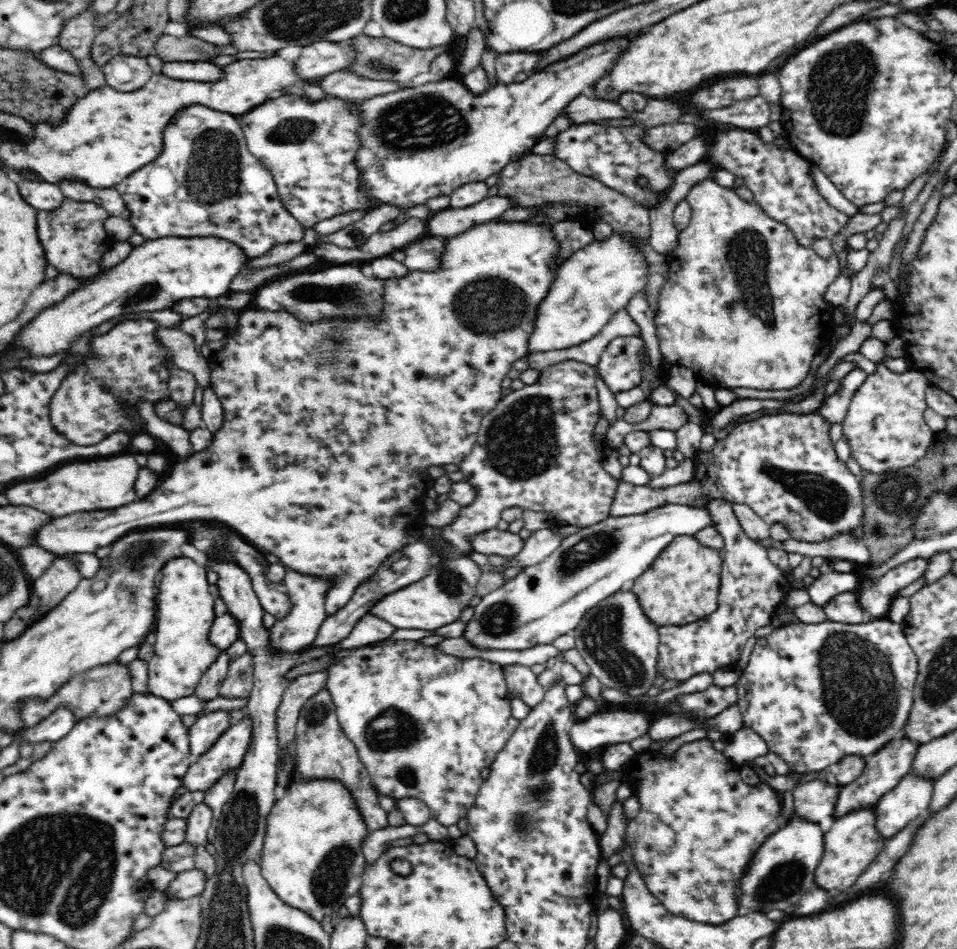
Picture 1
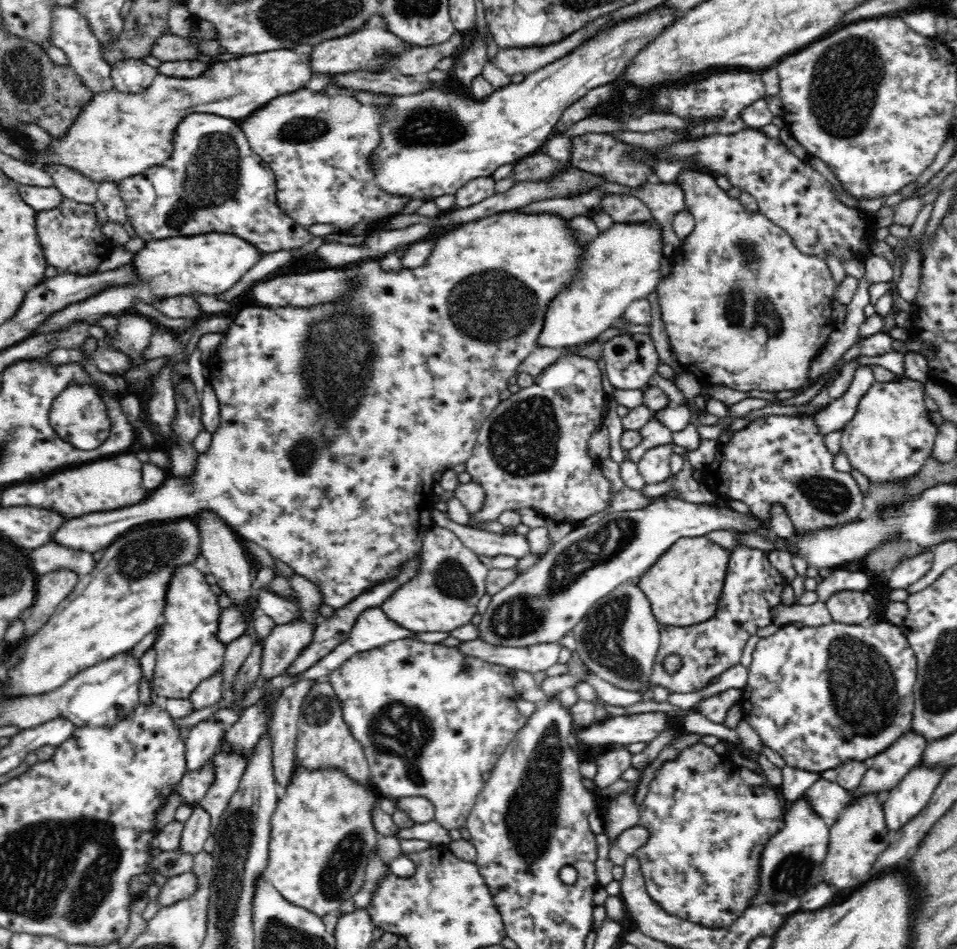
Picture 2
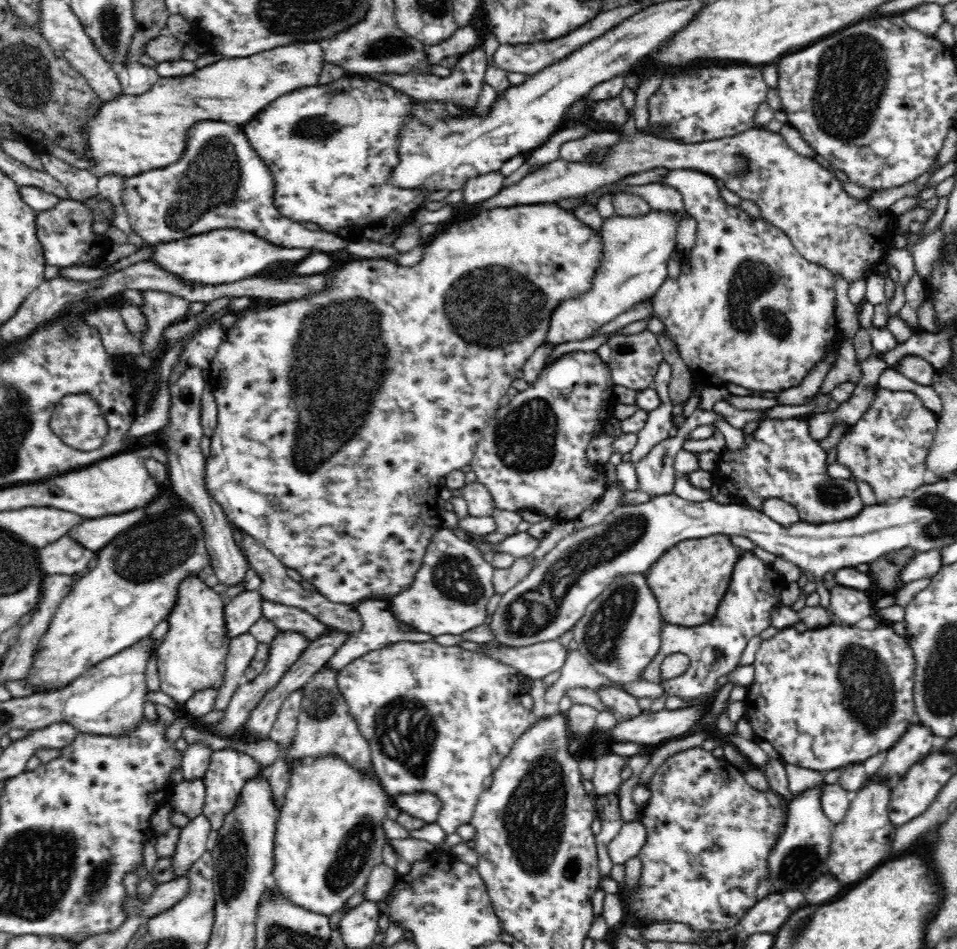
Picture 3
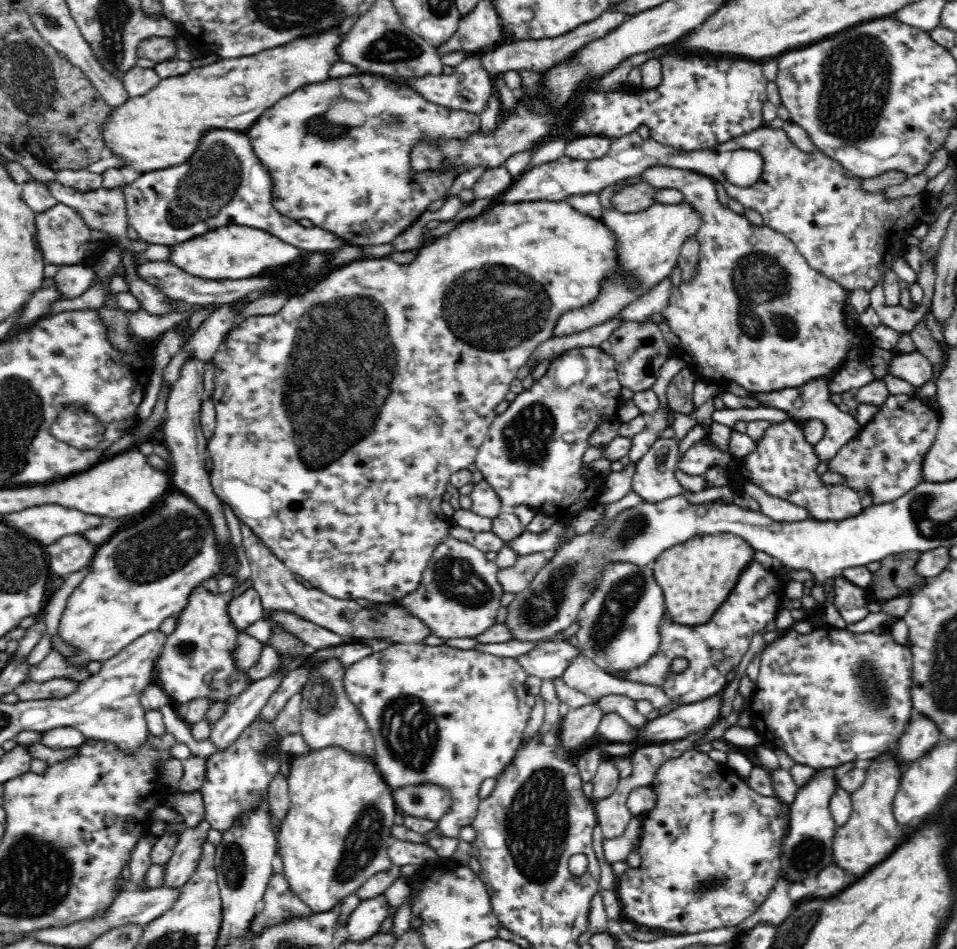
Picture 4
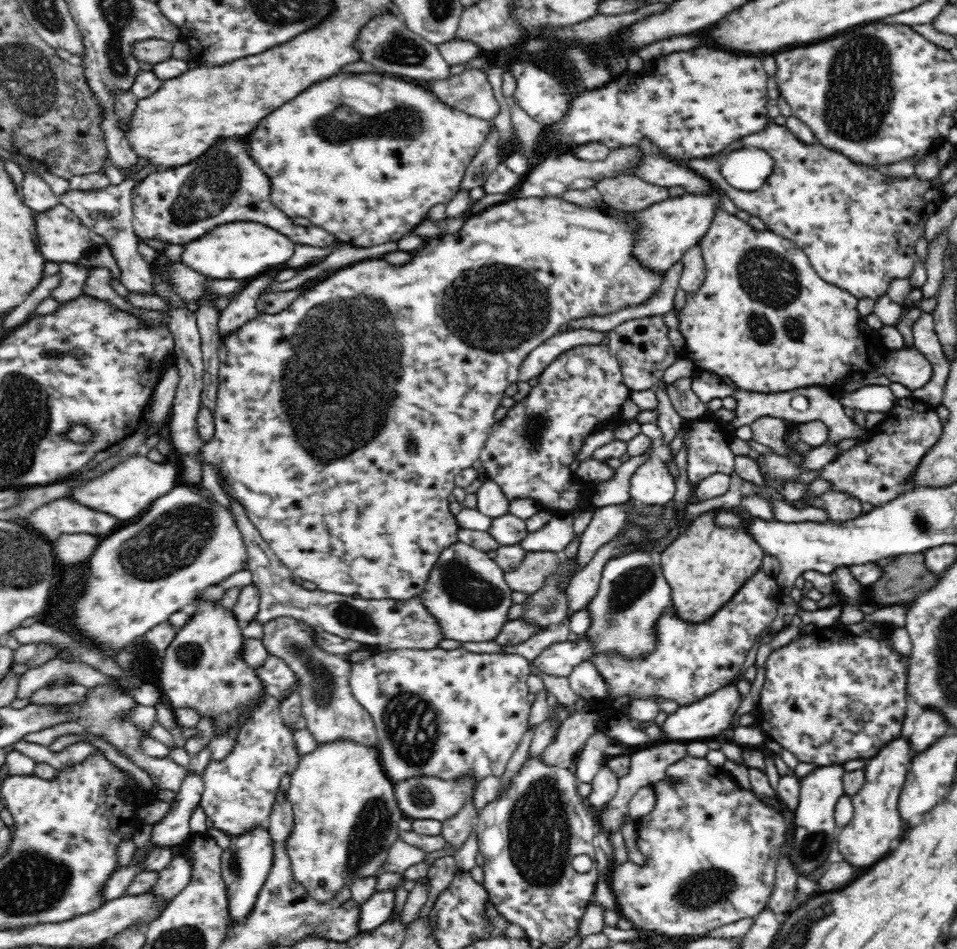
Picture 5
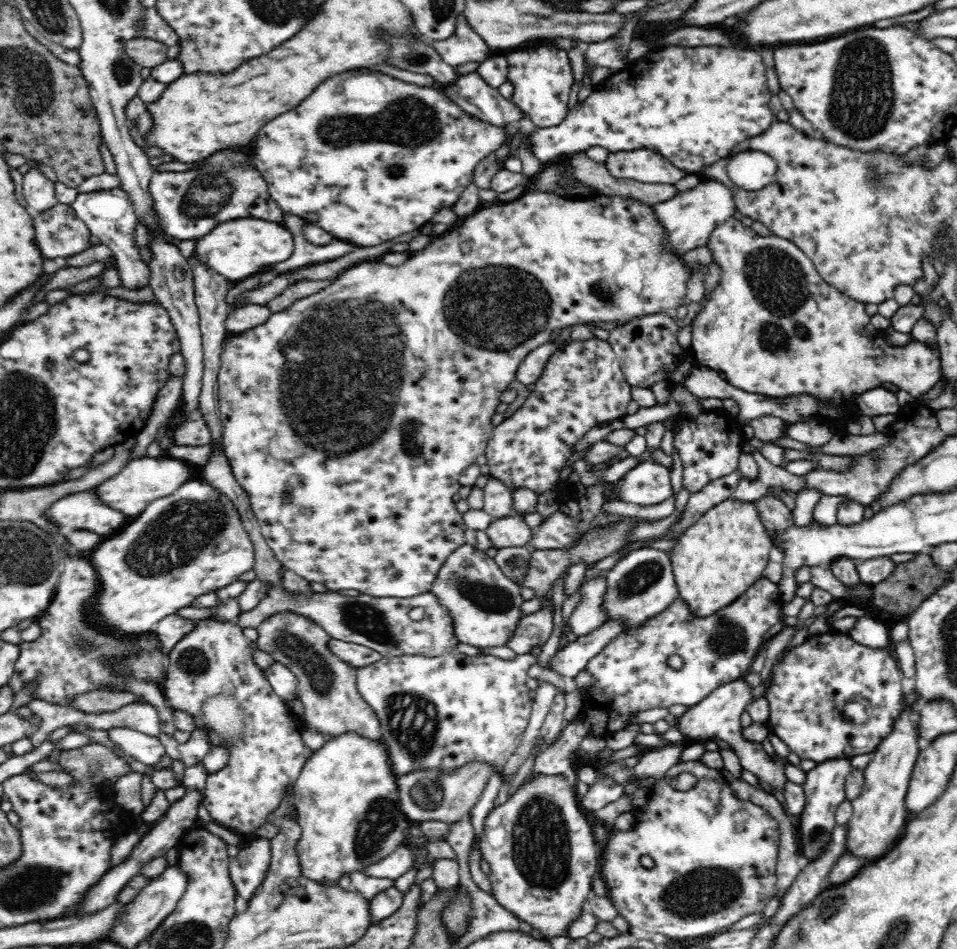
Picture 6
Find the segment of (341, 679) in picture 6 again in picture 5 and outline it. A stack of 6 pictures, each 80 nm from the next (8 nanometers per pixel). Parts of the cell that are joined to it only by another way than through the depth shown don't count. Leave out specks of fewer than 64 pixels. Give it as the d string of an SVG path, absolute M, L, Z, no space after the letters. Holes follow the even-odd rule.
M279 616L262 624L262 645L268 654L280 658L295 673L296 692L302 698L305 727L320 744L348 739L377 746L378 734L371 714L356 701L350 687L351 663L344 657L322 650L315 640L314 627L288 616Z

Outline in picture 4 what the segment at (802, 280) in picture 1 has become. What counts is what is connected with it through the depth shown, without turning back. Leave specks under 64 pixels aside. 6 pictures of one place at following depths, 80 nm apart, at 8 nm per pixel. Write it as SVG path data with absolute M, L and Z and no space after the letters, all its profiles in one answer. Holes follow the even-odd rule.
M654 164L642 170L640 174L644 182L651 184L656 189L676 189L684 195L684 200L690 202L694 209L702 215L702 226L698 229L697 240L700 244L700 263L697 275L689 283L680 283L680 286L673 286L670 294L670 302L666 310L662 310L662 316L666 318L667 325L680 340L680 346L684 351L680 357L687 362L689 370L697 377L712 379L714 382L725 384L732 381L737 382L750 393L768 393L777 390L791 389L804 386L807 382L815 378L824 377L830 380L836 371L847 361L847 354L852 349L862 351L862 340L864 338L863 329L852 329L845 321L845 309L850 305L850 292L843 289L836 281L821 275L812 268L806 258L802 256L794 242L791 242L784 233L778 232L768 226L753 226L745 216L738 216L731 209L724 208L718 201L716 192L716 182L710 178L691 170L672 168Z

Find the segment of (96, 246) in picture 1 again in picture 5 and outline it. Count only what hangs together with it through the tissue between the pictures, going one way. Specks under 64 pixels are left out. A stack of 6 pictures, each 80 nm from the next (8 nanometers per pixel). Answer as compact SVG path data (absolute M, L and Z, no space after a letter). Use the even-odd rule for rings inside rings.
M59 203L51 210L36 214L36 238L38 248L42 256L50 262L76 263L83 258L92 248L90 235L91 230L86 227L66 206Z

